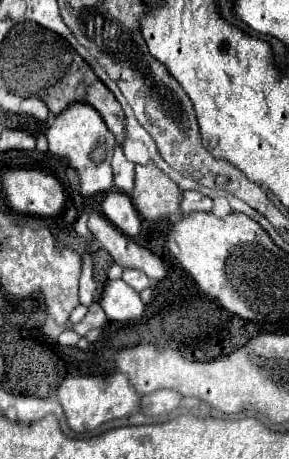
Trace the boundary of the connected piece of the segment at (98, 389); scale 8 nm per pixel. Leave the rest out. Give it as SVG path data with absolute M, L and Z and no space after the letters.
M118 372L110 376L68 376L58 386L56 396L66 412L68 426L74 432L94 430L108 420L130 416L140 408L140 394L134 390L130 380Z

